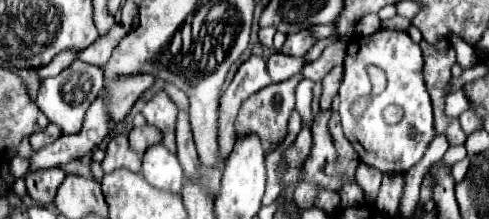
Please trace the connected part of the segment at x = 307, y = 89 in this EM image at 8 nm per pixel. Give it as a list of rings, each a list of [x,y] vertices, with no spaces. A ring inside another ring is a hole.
[[[306,78],[300,80],[300,84],[296,88],[296,110],[302,114],[302,118],[306,120],[306,124],[312,124],[312,112],[310,112],[312,88],[314,88],[314,82],[306,80]]]

